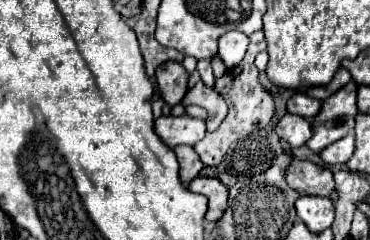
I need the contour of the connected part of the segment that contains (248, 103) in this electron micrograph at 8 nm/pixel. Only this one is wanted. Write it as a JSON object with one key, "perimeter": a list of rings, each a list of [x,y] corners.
{"perimeter":[[[262,41],[262,43],[250,43],[250,45],[248,45],[248,51],[246,51],[246,57],[242,59],[242,63],[236,65],[234,69],[226,71],[220,79],[216,79],[214,89],[226,99],[230,111],[228,111],[226,119],[222,121],[222,125],[220,125],[214,133],[206,133],[206,137],[204,137],[200,143],[194,145],[194,149],[196,149],[196,153],[200,155],[200,159],[202,159],[204,165],[210,165],[210,167],[218,165],[218,163],[222,161],[222,157],[226,155],[228,147],[230,147],[242,133],[250,133],[250,131],[262,129],[262,127],[266,127],[266,125],[270,123],[270,119],[272,119],[272,115],[274,115],[274,97],[272,97],[272,93],[270,93],[268,89],[264,89],[264,87],[260,85],[258,79],[254,79],[254,75],[258,75],[258,69],[256,69],[256,65],[254,65],[254,59],[256,59],[256,55],[258,55],[260,51],[264,51],[264,49],[266,49],[266,43],[264,43],[264,41]]]}

